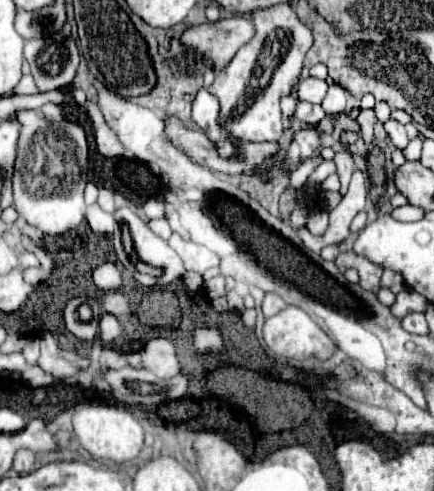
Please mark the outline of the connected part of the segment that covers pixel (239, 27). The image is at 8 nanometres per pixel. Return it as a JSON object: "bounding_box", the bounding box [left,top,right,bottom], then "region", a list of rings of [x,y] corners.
{"bounding_box":[181,16,255,70],"region":[[[231,16],[213,24],[201,24],[197,28],[185,30],[181,42],[209,56],[215,70],[221,70],[233,60],[237,50],[253,38],[253,34],[255,28],[249,18]]]}

